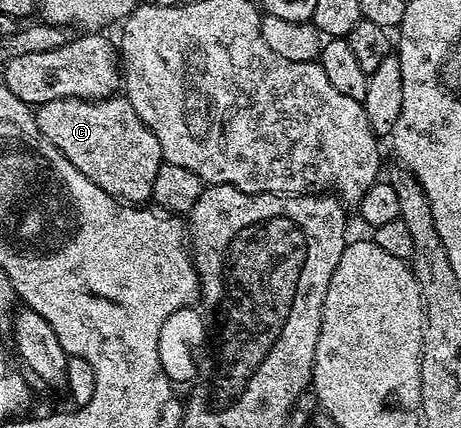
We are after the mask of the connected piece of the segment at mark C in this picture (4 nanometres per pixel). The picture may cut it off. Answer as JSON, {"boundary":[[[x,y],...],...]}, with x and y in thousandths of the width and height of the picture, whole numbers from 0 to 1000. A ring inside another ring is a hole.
{"boundary":[[[275,227],[117,231],[85,248],[76,269],[98,325],[117,334],[117,343],[126,343],[126,353],[134,353],[187,418],[213,428],[221,446],[269,474],[312,474],[328,463],[343,390],[358,383],[358,371],[351,343],[343,343],[343,325],[334,325],[325,297],[299,278],[299,259],[291,259]]]}

